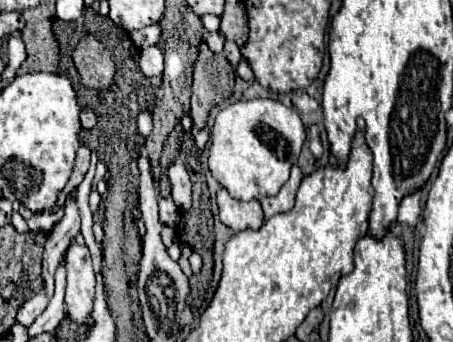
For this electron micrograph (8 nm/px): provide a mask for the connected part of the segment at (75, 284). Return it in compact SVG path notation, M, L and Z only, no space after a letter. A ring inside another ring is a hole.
M76 241L68 249L66 257L68 285L66 285L66 313L78 325L94 325L92 303L96 291L96 273L88 247L80 247Z

